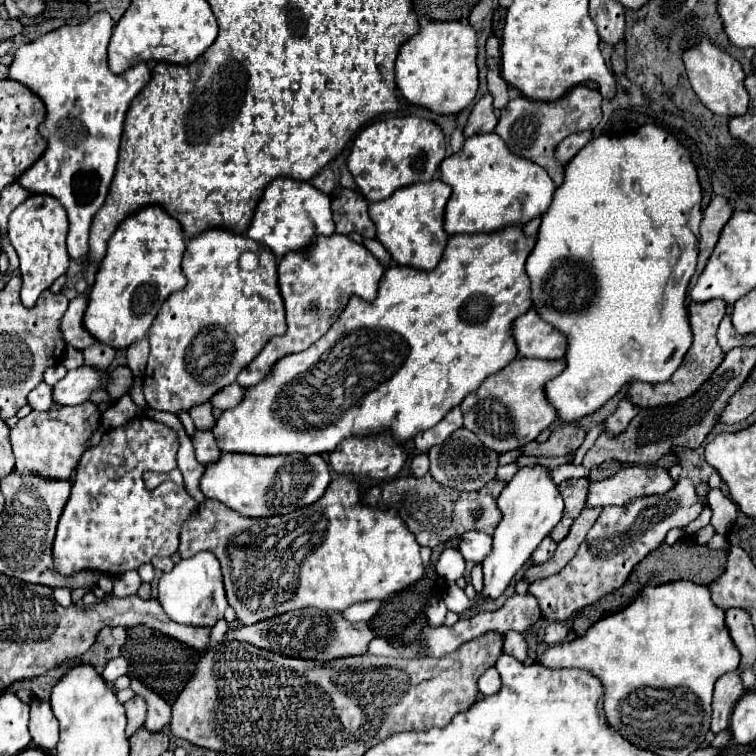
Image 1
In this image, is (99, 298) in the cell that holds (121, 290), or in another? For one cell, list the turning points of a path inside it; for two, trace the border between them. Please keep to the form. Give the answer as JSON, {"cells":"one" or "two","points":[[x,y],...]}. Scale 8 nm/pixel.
{"cells":"one","points":[[108,290]]}

